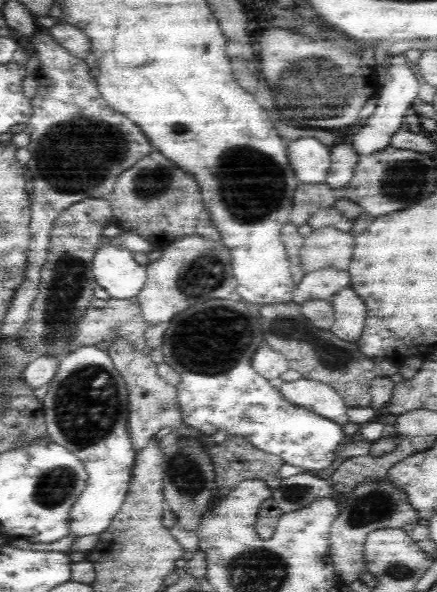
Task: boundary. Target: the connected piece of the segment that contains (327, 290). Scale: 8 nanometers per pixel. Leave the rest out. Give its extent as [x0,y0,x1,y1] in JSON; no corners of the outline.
[294,267,350,305]

